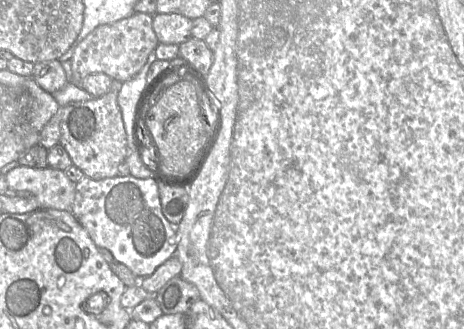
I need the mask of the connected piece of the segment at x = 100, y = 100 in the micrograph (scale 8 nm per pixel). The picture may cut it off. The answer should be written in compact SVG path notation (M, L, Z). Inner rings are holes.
M113 79L105 95L92 100L70 102L60 106L54 115L60 120L60 144L73 165L93 180L118 176L118 167L128 155L127 135L117 99L122 83Z

